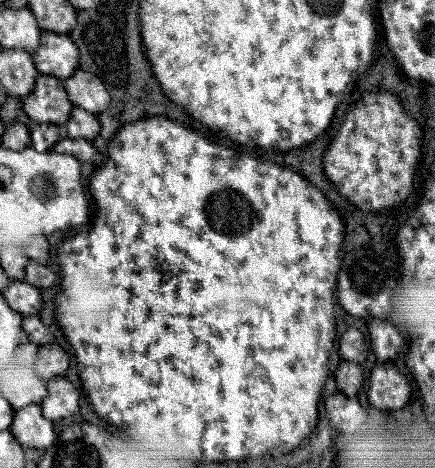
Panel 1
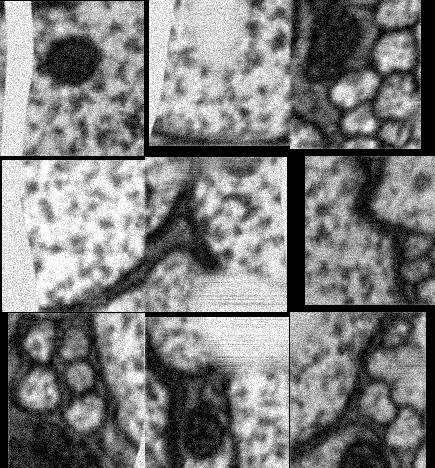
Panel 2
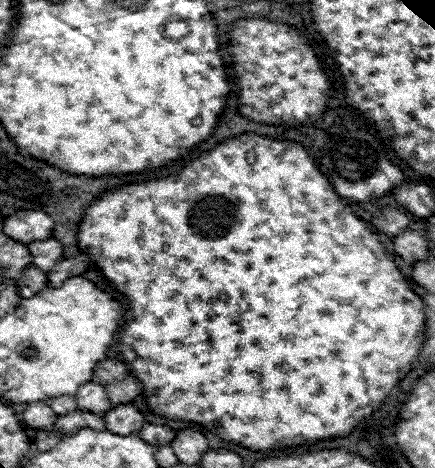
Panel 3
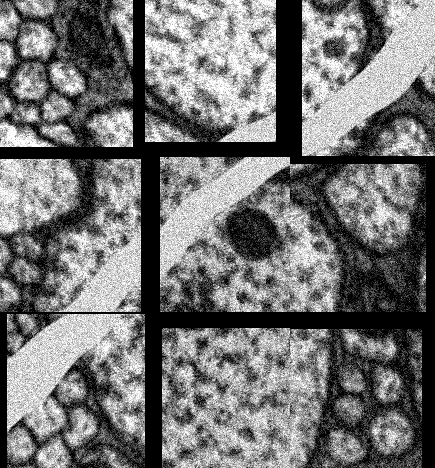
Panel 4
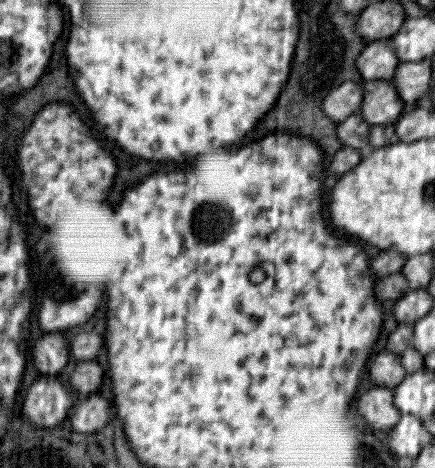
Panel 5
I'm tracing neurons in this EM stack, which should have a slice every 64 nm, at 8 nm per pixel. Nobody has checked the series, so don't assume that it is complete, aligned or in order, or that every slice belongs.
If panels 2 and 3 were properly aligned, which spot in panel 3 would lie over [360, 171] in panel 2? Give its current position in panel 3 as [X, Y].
[97, 273]

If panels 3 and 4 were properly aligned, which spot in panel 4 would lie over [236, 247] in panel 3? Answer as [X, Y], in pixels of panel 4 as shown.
[250, 271]

